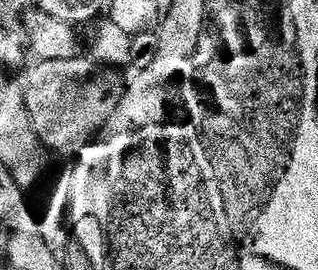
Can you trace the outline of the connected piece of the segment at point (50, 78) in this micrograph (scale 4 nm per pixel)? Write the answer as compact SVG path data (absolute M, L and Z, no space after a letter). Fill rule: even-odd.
M84 55L72 59L37 60L34 65L27 70L24 85L24 102L33 131L45 150L79 154L100 136L114 111L118 111L126 81L119 77L121 74L115 68Z

